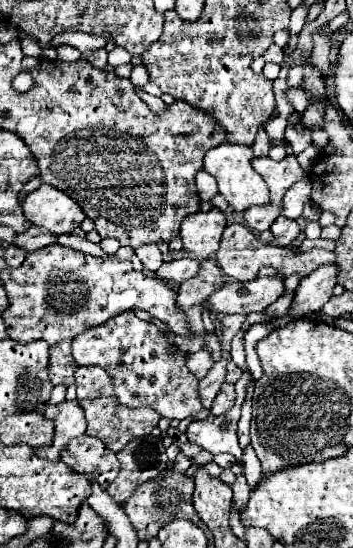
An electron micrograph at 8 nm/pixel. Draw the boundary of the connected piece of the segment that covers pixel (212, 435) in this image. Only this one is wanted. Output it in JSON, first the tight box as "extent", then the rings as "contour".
{"extent":[187,373,250,465],"contour":[[[242,373],[241,378],[234,384],[236,400],[235,407],[223,415],[209,415],[203,421],[193,421],[187,429],[187,437],[191,443],[201,445],[211,455],[215,453],[230,453],[242,465],[242,449],[237,441],[237,421],[241,417],[241,406],[245,400],[246,387],[250,374]]]}

